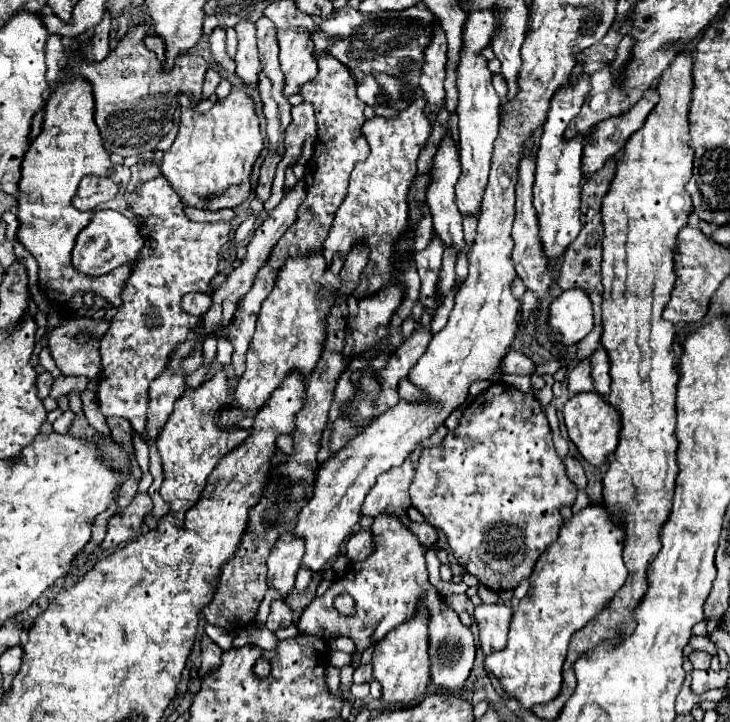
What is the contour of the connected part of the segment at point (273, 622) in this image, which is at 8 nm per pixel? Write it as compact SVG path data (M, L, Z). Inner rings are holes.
M273 600L271 604L271 614L267 618L267 628L271 632L279 630L279 628L285 628L285 626L291 626L293 624L293 616L291 616L291 608L281 602L281 600Z

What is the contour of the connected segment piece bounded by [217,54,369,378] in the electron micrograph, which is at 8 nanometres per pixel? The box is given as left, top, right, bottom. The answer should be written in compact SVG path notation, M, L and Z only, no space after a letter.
M319 54L317 64L319 64L317 76L311 82L303 84L301 90L299 90L299 96L305 102L313 104L313 108L315 108L317 138L319 138L319 144L317 144L317 148L315 148L315 152L313 152L313 156L311 156L311 160L307 164L307 176L305 176L307 198L299 206L295 224L281 236L281 240L275 244L269 260L257 272L253 288L237 302L237 310L233 314L231 324L221 326L217 330L217 338L227 338L233 344L233 348L235 348L235 352L233 352L233 368L235 368L235 376L237 378L245 370L245 352L247 352L247 346L249 346L249 342L253 338L253 332L255 332L255 324L257 324L261 302L273 290L275 278L279 276L279 270L281 270L283 262L287 258L321 254L321 246L323 246L323 240L329 234L329 228L331 228L331 222L333 222L333 214L335 214L335 210L339 208L339 204L343 202L343 198L347 194L349 174L351 174L353 166L357 162L363 162L367 158L367 154L369 154L369 146L367 146L365 136L361 132L361 128L363 128L363 124L367 120L365 118L367 104L361 102L359 96L357 96L357 82L355 82L353 74L337 58L331 58L331 54Z

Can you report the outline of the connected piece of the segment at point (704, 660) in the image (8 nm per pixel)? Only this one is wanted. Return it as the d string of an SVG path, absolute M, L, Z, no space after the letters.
M695 650L695 652L691 652L689 660L691 660L691 664L693 664L695 670L709 670L709 660L711 660L711 656L709 656L707 652Z

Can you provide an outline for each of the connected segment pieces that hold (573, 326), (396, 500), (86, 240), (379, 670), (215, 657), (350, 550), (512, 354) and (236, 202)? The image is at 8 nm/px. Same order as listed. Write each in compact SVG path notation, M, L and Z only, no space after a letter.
M567 290L549 306L549 326L555 342L563 346L577 344L593 328L591 300L583 290Z
M411 460L403 462L403 466L397 466L395 470L381 474L379 482L367 494L367 502L363 502L363 512L369 512L371 518L379 514L391 514L397 518L407 516L407 510L411 508L409 484L413 474L415 470Z
M99 210L93 214L91 222L79 232L75 248L73 248L73 266L89 276L107 274L121 264L135 262L139 258L139 250L143 248L143 238L139 238L139 228L115 210Z
M419 610L415 618L391 630L377 642L373 658L373 678L381 684L381 694L387 704L411 704L419 700L429 684L429 654L427 654L427 614Z
M203 636L201 638L201 660L203 660L203 664L201 664L199 674L205 676L205 672L217 668L221 664L221 654L223 654L223 650L211 638Z
M359 530L357 534L353 534L347 542L347 558L349 560L365 560L373 550L373 542L371 542L371 530Z
M509 350L503 366L501 366L503 374L519 374L519 376L533 376L535 374L535 362L531 362L531 358L527 358L525 354L517 352L517 350Z
M233 88L227 98L217 100L205 114L191 108L181 112L177 138L161 160L161 174L171 182L185 206L203 206L211 212L237 208L251 196L251 172L261 150L263 136L253 102L245 88Z

